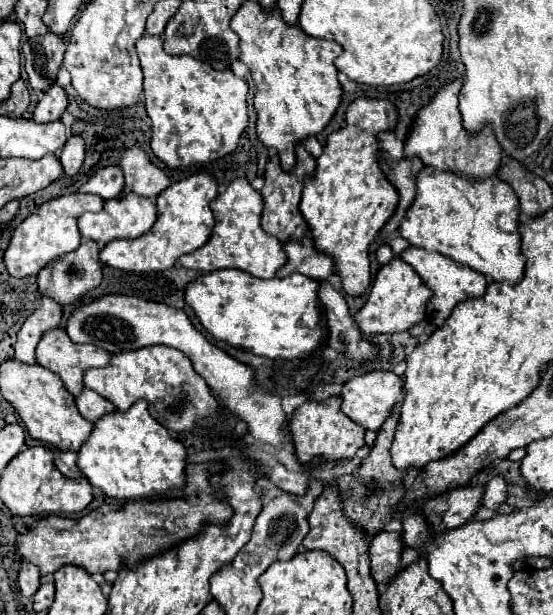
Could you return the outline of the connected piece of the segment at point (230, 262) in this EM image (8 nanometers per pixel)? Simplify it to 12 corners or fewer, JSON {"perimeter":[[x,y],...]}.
{"perimeter":[[235,178],[211,202],[215,226],[181,266],[271,279],[285,264],[263,232],[263,198]]}

